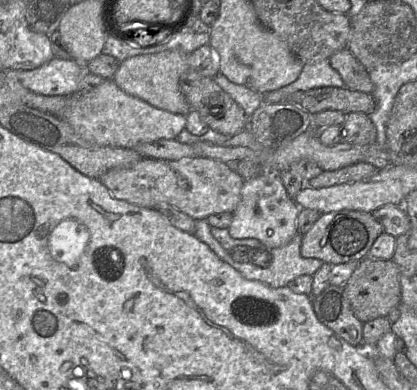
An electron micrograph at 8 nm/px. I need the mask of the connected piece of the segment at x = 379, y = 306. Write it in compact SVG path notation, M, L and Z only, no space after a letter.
M365 257L359 261L357 268L344 284L344 290L351 310L362 323L385 317L401 303L399 268L391 259Z

